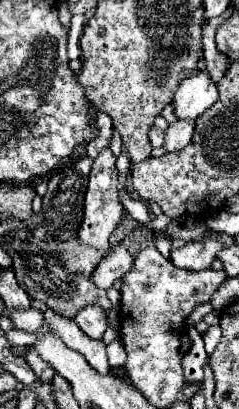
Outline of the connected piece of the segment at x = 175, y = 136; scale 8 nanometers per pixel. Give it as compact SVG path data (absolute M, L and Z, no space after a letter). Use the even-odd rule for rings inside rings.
M177 120L173 122L167 132L165 132L165 150L167 152L177 152L181 148L185 148L191 142L195 130L195 120Z

